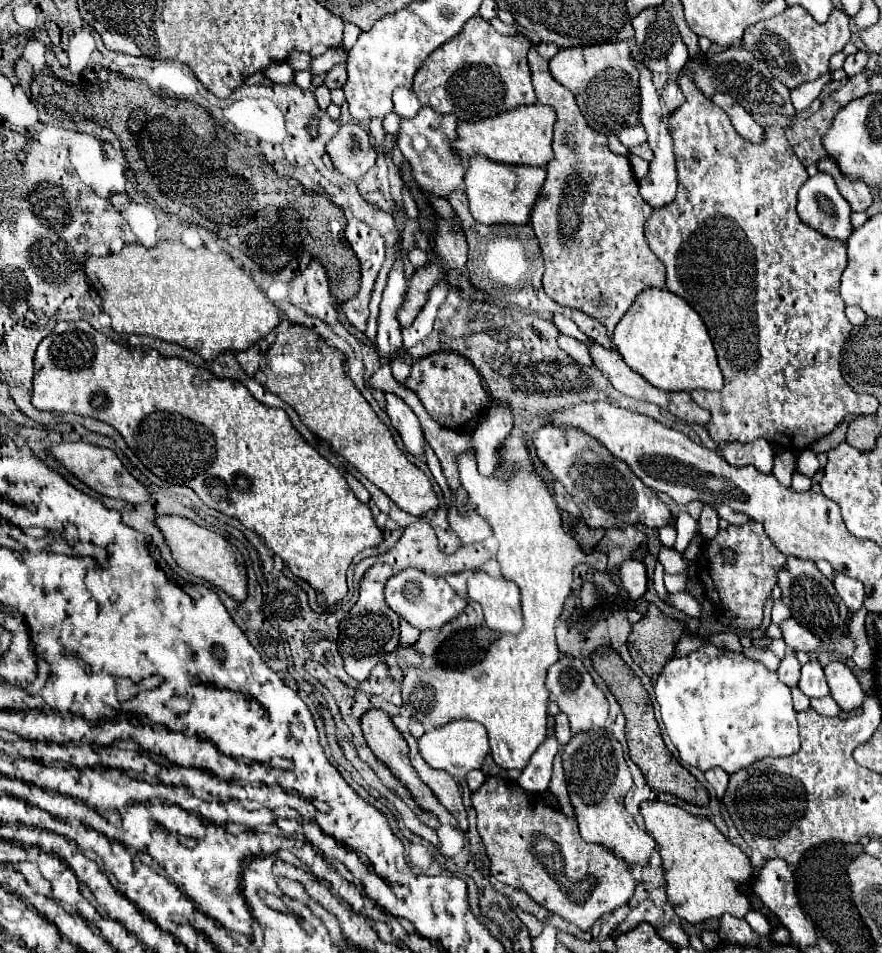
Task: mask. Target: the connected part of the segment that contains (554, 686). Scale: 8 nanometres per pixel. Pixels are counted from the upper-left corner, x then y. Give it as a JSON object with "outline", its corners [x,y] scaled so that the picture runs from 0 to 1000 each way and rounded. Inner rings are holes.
{"outline":[[[637,689],[621,702],[619,721],[624,725],[624,736],[635,742],[637,748],[644,750],[649,771],[653,769],[667,769],[671,765],[687,765],[689,757],[689,733],[687,729],[676,721],[669,706],[660,698],[658,692],[651,689]]]}

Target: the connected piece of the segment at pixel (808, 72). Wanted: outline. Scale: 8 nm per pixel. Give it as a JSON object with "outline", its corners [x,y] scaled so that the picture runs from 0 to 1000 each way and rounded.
{"outline":[[[891,7],[889,14],[859,22],[857,26],[848,28],[841,41],[841,49],[848,51],[859,64],[868,64],[875,77],[893,91],[902,93],[909,87],[923,85],[925,81],[932,81],[939,77],[941,60],[964,43],[964,28],[961,28],[961,16],[952,9],[943,12],[943,18],[937,26],[925,24],[909,7]]]}

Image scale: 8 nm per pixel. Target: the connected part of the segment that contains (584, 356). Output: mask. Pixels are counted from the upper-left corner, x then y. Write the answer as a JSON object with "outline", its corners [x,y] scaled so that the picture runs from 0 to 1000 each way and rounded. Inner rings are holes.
{"outline":[[[635,352],[635,354],[633,354],[633,362],[635,362],[635,366],[642,368],[653,381],[664,383],[664,385],[671,383],[671,375],[669,375],[669,370],[667,370],[667,362],[664,362],[664,360],[660,360],[660,358],[651,356],[651,354],[644,354],[644,352]]]}

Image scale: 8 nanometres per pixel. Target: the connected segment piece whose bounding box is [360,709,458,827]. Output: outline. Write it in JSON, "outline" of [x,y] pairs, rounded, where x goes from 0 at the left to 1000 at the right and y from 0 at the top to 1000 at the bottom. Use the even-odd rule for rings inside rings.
{"outline":[[[420,744],[417,748],[413,748],[413,752],[408,754],[410,757],[410,769],[413,769],[413,775],[417,780],[417,784],[422,786],[422,790],[444,809],[444,813],[465,830],[467,838],[476,845],[476,849],[490,853],[497,857],[499,864],[508,864],[512,868],[519,866],[519,861],[512,857],[512,853],[503,851],[503,847],[499,845],[499,841],[494,841],[494,836],[490,836],[490,832],[485,832],[485,826],[476,820],[476,815],[472,815],[472,809],[467,807],[465,799],[463,799],[463,782],[458,778],[458,773],[451,769],[451,765],[447,763],[442,750],[438,750],[433,744]]]}

